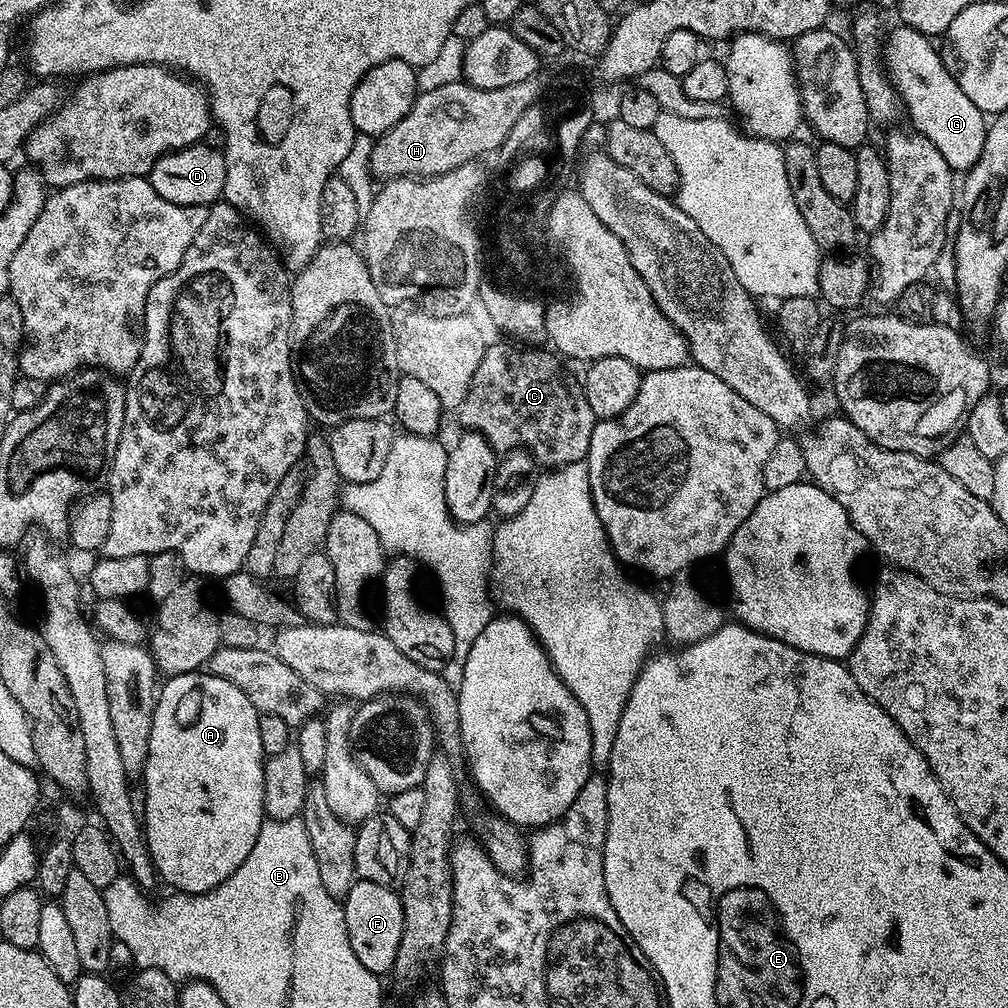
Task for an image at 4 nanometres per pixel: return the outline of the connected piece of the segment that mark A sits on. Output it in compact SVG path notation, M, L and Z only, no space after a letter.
M197 670L187 672L178 677L179 683L184 684L176 692L176 701L169 710L162 702L157 703L153 710L153 725L150 729L149 756L146 758L142 773L142 783L144 782L144 812L142 808L142 835L144 842L148 846L148 853L152 855L152 861L156 867L159 879L168 884L173 884L175 891L180 894L197 896L203 892L209 892L218 887L242 862L246 862L246 854L254 850L254 838L258 838L258 830L265 822L264 815L264 762L265 755L262 750L262 742L258 735L258 722L261 713L256 711L254 702L246 692L238 690L226 678L213 675L208 670Z

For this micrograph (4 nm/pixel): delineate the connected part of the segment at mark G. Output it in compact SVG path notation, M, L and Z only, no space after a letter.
M897 26L892 33L887 33L886 43L882 48L882 56L886 61L886 71L888 79L891 80L896 92L900 96L903 107L906 109L906 116L912 119L911 127L917 132L921 132L934 146L938 146L938 154L946 158L946 162L952 167L953 173L966 174L982 158L982 146L986 146L986 134L988 133L989 121L986 119L986 113L978 110L970 98L954 82L950 70L946 70L943 55L938 51L931 39L922 35L918 30Z

